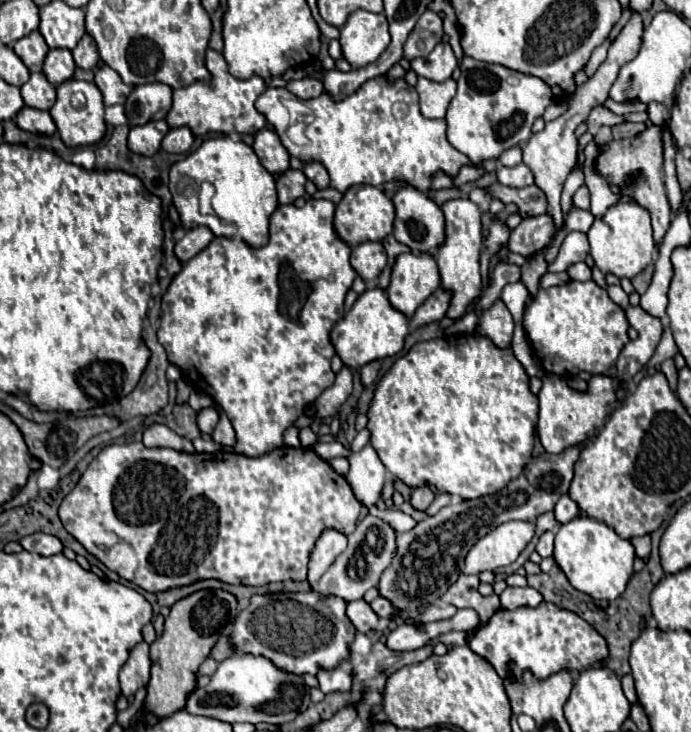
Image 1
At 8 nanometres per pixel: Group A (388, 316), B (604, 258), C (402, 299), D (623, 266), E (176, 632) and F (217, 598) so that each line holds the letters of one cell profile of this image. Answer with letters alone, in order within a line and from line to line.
A
B D
C
E F

